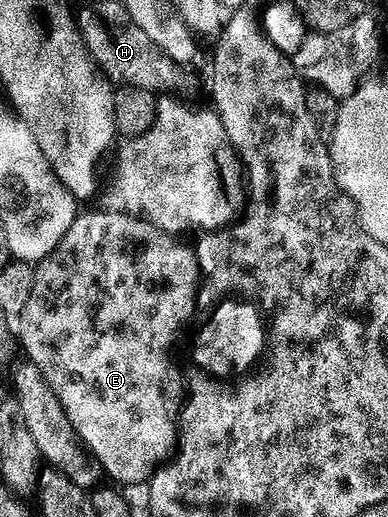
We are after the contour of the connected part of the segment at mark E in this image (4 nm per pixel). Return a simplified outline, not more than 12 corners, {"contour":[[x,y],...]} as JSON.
{"contour":[[79,212],[16,341],[102,472],[175,452],[197,252]]}

